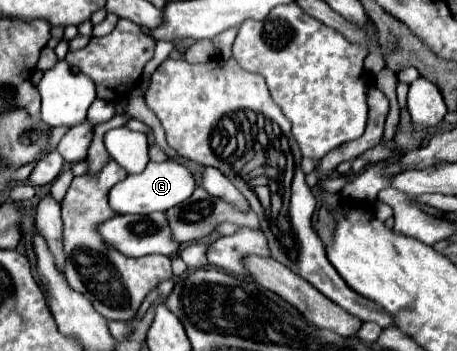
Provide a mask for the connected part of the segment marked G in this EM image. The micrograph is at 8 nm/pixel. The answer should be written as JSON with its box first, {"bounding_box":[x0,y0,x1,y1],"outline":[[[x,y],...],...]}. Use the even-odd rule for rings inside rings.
{"bounding_box":[109,159,195,215],"outline":[[[171,159],[163,163],[149,161],[145,171],[127,175],[123,181],[111,187],[109,205],[117,215],[147,215],[153,211],[167,211],[169,207],[179,205],[181,201],[191,197],[193,189],[195,189],[195,179],[185,165]]]}

